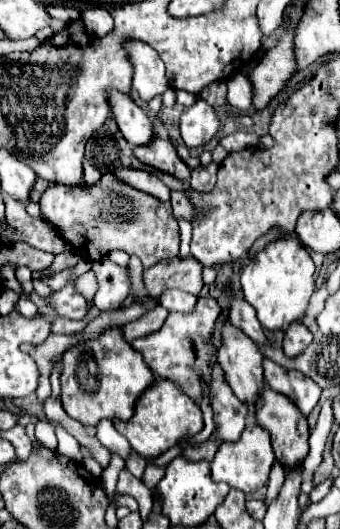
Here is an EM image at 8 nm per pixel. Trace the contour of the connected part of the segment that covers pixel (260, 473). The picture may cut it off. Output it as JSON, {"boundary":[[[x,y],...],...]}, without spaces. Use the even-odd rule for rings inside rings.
{"boundary":[[[251,421],[251,423],[247,423],[239,441],[223,443],[217,449],[215,459],[211,461],[211,477],[213,477],[213,481],[223,481],[229,487],[241,489],[245,493],[255,493],[267,483],[273,461],[275,461],[275,453],[271,449],[269,433],[265,429],[261,429],[257,423]]]}

